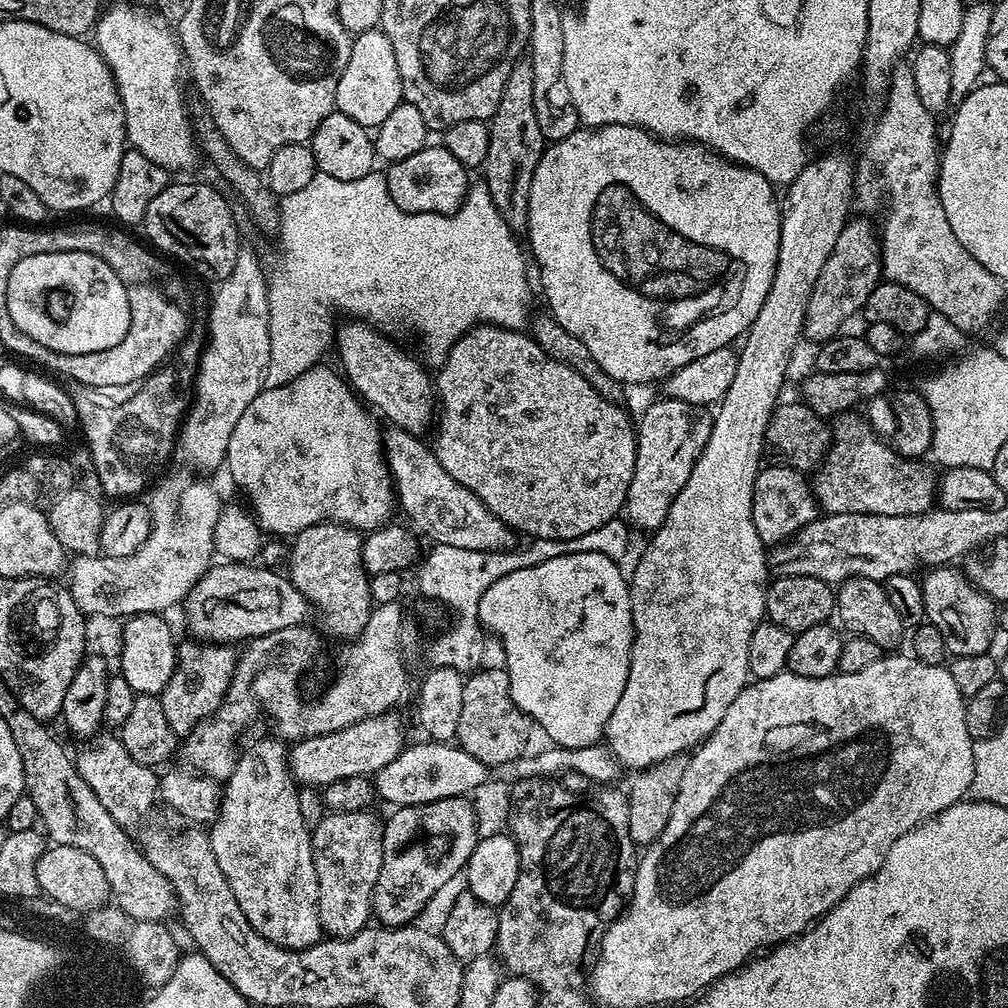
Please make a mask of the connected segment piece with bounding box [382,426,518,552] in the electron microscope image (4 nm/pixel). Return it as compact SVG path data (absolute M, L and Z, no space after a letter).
M395 426L385 429L382 436L385 451L385 463L393 481L397 503L411 521L409 523L423 536L428 536L434 544L468 548L470 550L507 552L513 551L518 540L517 533L506 527L472 491L462 486L447 474L445 467L438 462L435 451L420 440L415 433Z

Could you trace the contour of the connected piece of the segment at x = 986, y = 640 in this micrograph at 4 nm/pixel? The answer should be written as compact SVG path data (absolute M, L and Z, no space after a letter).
M936 566L925 572L928 573L922 577L920 585L924 614L927 623L941 631L947 651L953 657L988 652L998 633L998 608L994 601L956 566Z

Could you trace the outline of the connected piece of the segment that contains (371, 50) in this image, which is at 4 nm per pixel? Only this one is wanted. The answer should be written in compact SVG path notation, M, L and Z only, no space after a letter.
M371 28L359 33L353 39L350 50L350 62L346 62L346 70L338 78L336 91L336 108L346 118L354 118L354 122L363 128L375 130L386 117L404 100L402 82L398 74L398 62L394 62L394 46L390 38L380 28Z

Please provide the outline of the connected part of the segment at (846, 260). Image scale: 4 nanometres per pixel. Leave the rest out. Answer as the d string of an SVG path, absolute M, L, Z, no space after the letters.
M862 218L849 219L844 224L844 228L830 252L830 257L822 266L821 273L818 274L818 281L814 284L814 290L811 291L810 302L807 303L807 312L804 318L805 337L814 340L816 344L821 344L839 335L844 322L863 309L866 299L873 292L874 286L881 281L881 278L882 256L875 227L872 228L871 224Z

